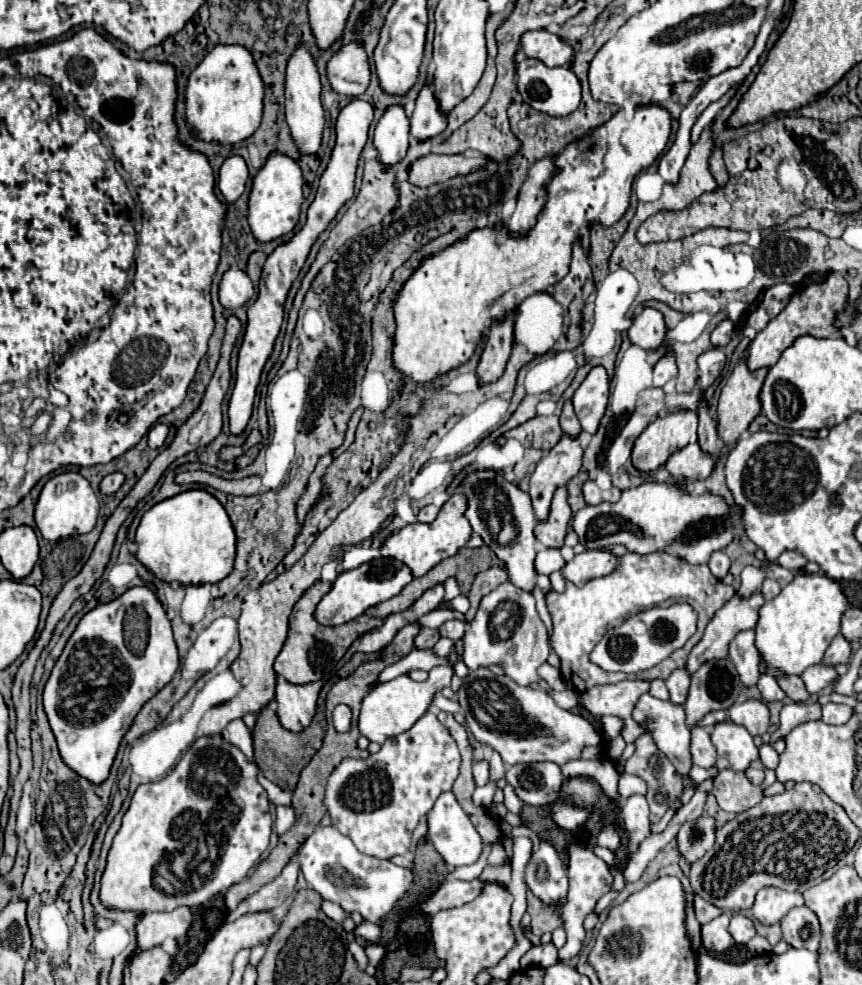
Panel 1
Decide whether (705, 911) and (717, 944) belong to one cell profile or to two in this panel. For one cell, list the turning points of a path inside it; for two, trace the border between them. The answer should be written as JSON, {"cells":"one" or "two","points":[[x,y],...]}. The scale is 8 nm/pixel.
{"cells":"two","points":[[701,924],[709,923],[710,921],[712,921],[712,919],[720,917],[720,915],[722,915],[722,913],[725,913],[726,911]]}

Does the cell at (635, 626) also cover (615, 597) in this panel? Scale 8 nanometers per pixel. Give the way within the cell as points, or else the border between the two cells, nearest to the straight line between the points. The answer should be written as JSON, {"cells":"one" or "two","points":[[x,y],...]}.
{"cells":"two","points":[[648,609],[626,619],[619,627],[610,629],[594,647],[590,656]]}

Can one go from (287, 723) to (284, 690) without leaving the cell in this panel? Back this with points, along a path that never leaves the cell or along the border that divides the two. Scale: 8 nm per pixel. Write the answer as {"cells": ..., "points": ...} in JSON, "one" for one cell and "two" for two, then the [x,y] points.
{"cells":"one","points":[[288,707]]}

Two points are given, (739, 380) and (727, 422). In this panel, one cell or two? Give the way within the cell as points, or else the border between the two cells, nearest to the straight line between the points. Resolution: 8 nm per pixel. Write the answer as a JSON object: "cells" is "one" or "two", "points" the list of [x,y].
{"cells":"one","points":[[735,401]]}

